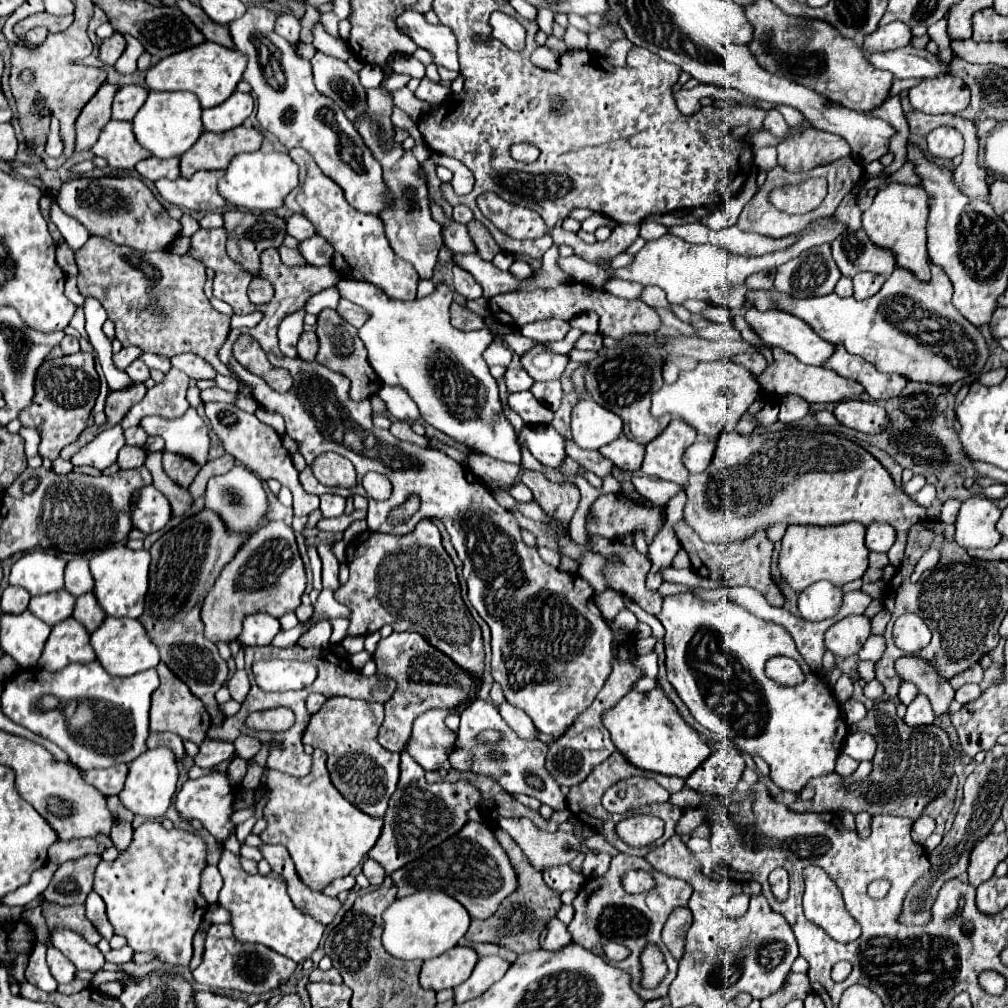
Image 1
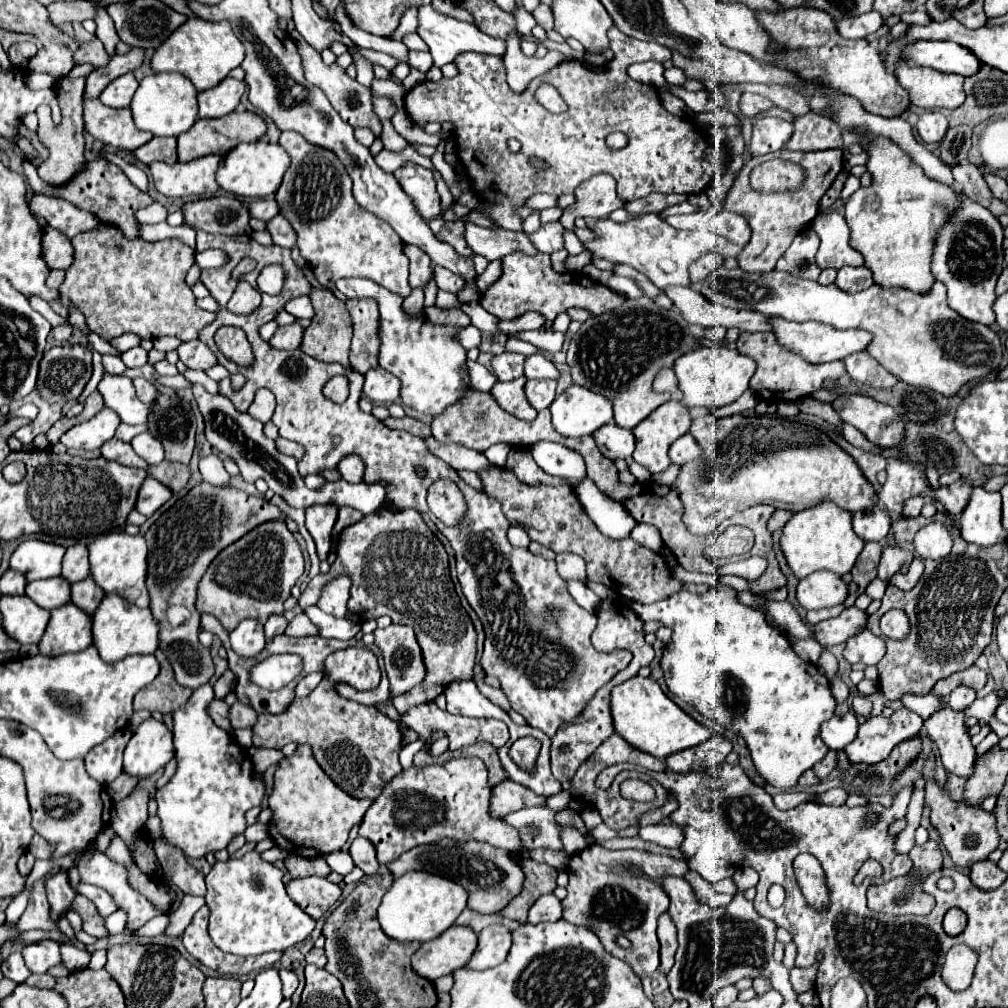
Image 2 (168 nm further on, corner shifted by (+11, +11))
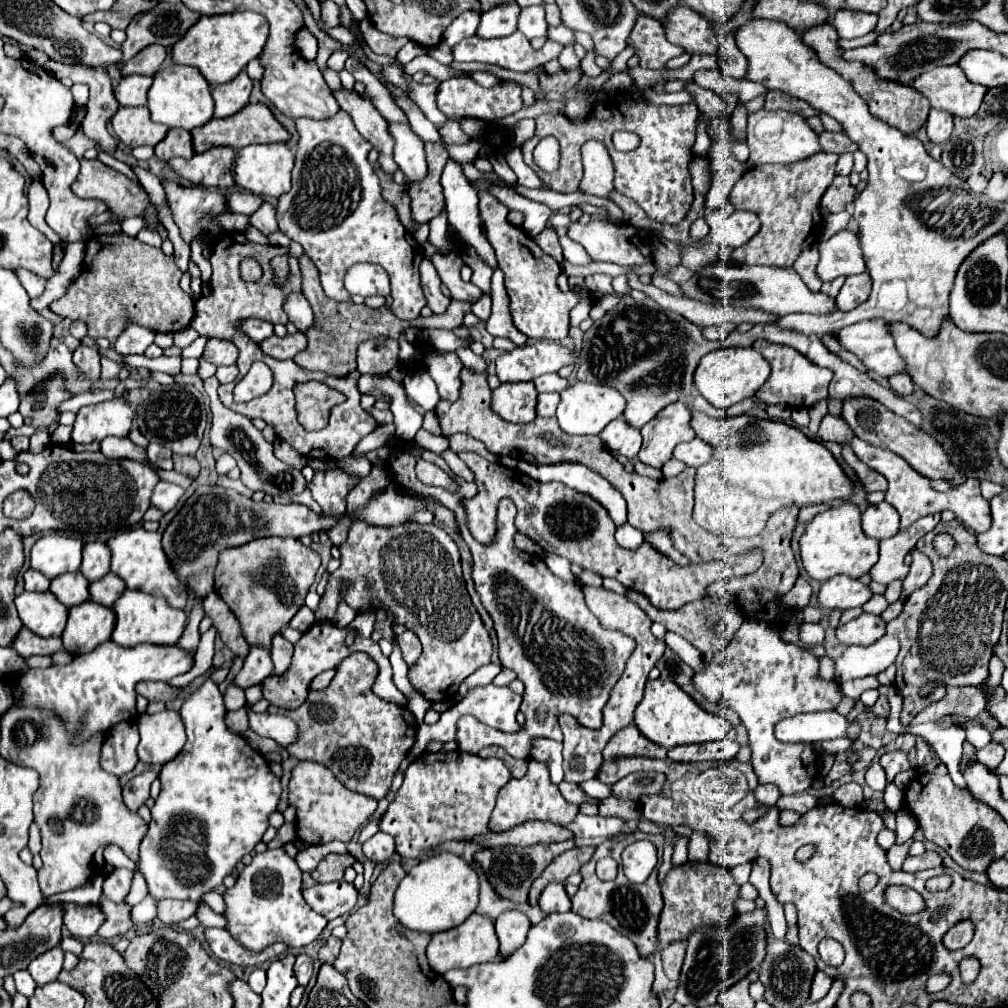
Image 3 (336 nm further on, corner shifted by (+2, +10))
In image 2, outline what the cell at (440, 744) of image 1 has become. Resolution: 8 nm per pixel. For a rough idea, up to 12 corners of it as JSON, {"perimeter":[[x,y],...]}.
{"perimeter":[[417,510],[345,528],[333,576],[353,580],[347,618],[415,630],[425,678],[397,712],[473,678],[475,628],[445,546]]}

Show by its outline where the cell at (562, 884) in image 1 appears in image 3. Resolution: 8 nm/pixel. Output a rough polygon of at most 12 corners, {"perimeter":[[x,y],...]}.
{"perimeter":[[424,753],[380,819],[404,859],[488,833],[510,771]]}

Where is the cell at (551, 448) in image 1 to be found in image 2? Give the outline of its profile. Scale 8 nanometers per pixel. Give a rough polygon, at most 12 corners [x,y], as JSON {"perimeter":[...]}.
{"perimeter":[[541,442],[531,454],[545,474],[577,488],[583,458],[561,444]]}

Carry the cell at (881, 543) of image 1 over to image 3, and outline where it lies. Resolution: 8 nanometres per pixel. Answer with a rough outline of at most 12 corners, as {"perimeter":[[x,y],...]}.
{"perimeter":[[882,501],[862,513],[862,531],[872,539],[898,533],[896,509]]}

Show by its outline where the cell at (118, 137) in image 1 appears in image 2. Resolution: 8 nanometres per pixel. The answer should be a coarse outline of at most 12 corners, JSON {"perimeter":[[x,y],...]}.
{"perimeter":[[83,100],[85,130],[113,148],[135,150],[153,136],[129,108]]}

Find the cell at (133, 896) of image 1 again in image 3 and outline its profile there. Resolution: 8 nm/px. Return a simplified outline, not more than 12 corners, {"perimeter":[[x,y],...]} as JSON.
{"perimeter":[[154,771],[136,775],[124,787],[124,803],[136,813],[150,799]]}

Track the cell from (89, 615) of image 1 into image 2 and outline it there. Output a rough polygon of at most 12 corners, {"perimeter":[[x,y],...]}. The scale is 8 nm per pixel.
{"perimeter":[[91,576],[71,586],[73,604],[93,614],[105,596]]}

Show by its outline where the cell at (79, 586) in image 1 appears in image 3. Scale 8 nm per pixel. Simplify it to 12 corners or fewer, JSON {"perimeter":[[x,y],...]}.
{"perimeter":[[86,543],[82,575],[92,583],[110,571],[106,543]]}

